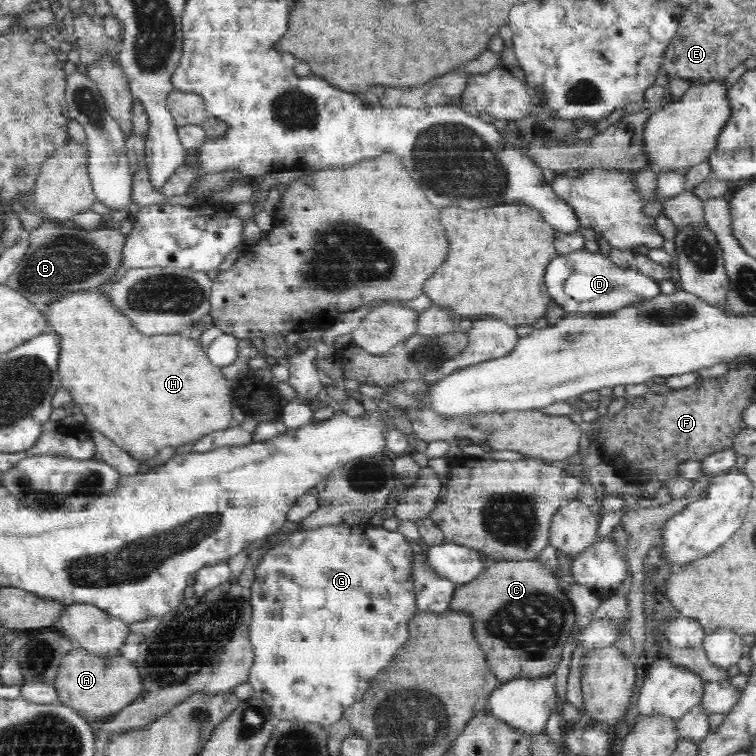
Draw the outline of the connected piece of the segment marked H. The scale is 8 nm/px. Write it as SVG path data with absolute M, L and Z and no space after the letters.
M96 290L72 292L72 294L64 295L62 299L56 300L55 303L41 307L40 312L47 318L47 331L55 332L56 335L60 337L58 367L60 386L68 389L68 392L73 396L73 404L80 406L82 413L86 415L86 423L89 424L93 430L97 430L106 438L109 438L118 448L126 451L132 458L146 462L148 459L153 458L154 454L156 454L160 448L194 443L211 432L224 430L225 428L233 426L233 408L230 403L231 390L230 385L228 385L228 379L224 377L221 367L212 364L212 361L205 352L205 348L198 340L192 340L187 333L145 336L133 327L130 319L122 316L121 313L113 307L107 295L96 292Z

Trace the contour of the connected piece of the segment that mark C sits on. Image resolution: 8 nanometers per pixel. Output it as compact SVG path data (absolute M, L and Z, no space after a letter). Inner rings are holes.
M536 560L498 561L488 565L480 576L457 587L449 604L450 610L468 613L474 620L474 634L486 652L488 666L501 683L516 677L545 677L554 675L562 658L564 644L576 624L577 614L556 574Z

